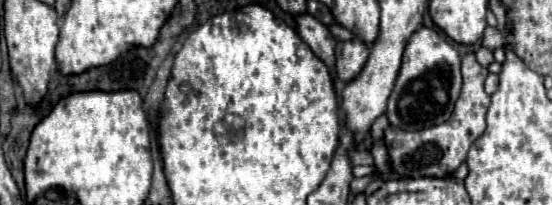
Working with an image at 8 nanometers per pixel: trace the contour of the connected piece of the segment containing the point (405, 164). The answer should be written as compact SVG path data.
M466 54L462 58L464 84L450 120L432 128L416 130L416 132L406 132L396 126L388 126L384 130L384 142L388 148L388 164L390 164L390 172L396 178L426 178L426 176L446 178L456 172L456 168L466 160L470 146L486 130L486 110L490 106L490 96L484 92L486 74L488 70L476 62L474 54Z

